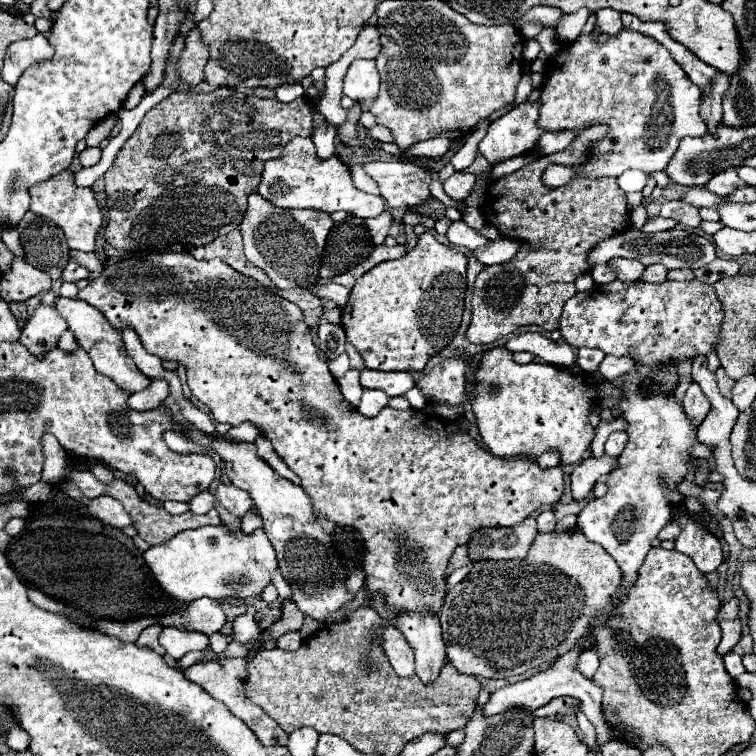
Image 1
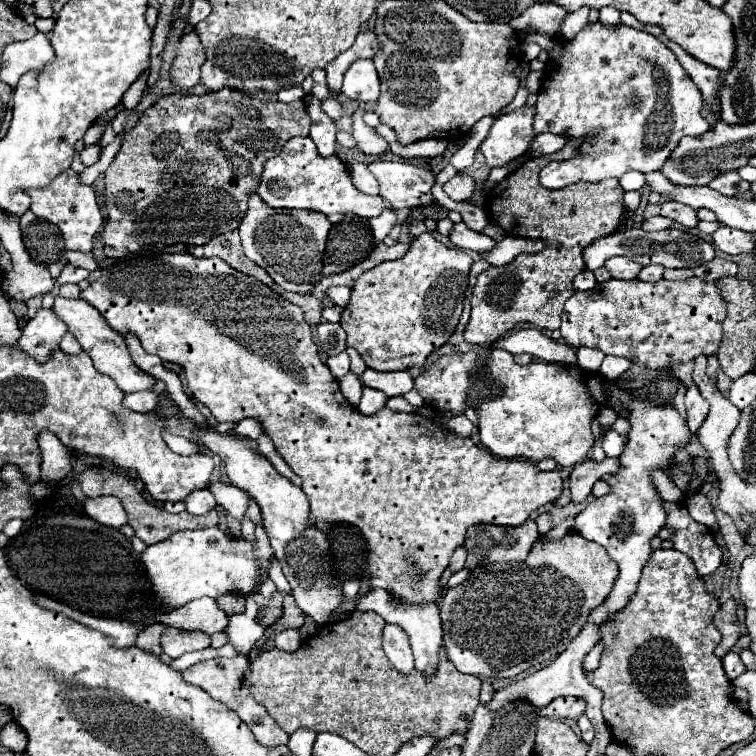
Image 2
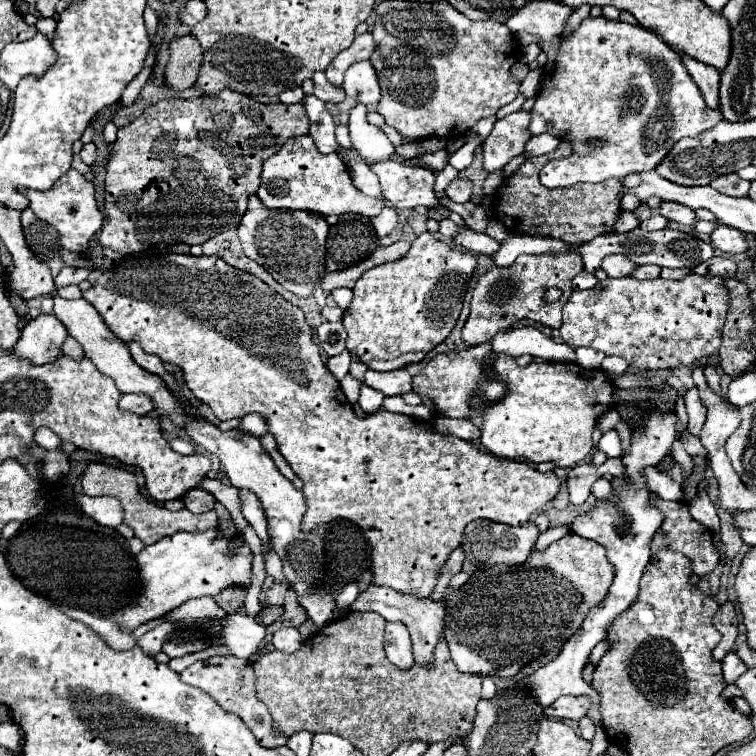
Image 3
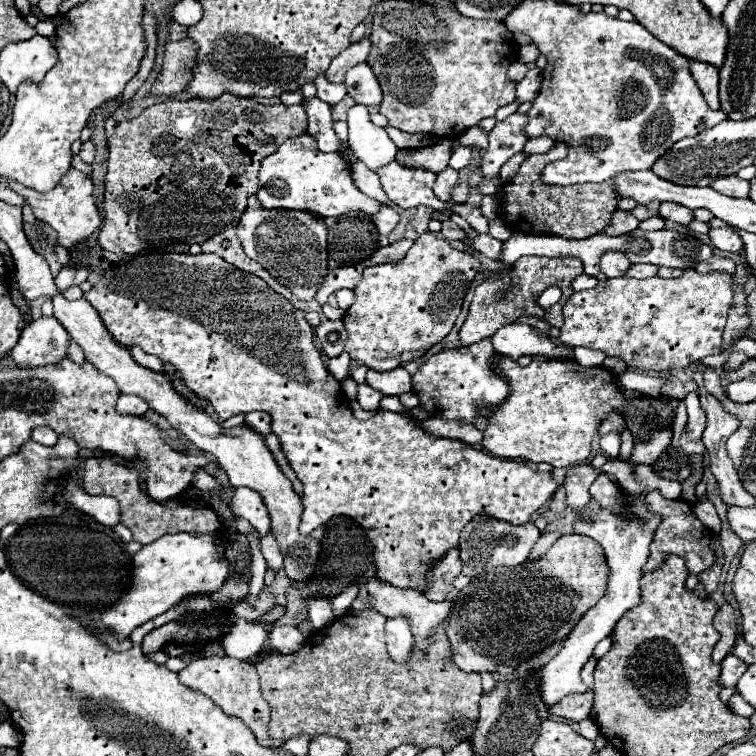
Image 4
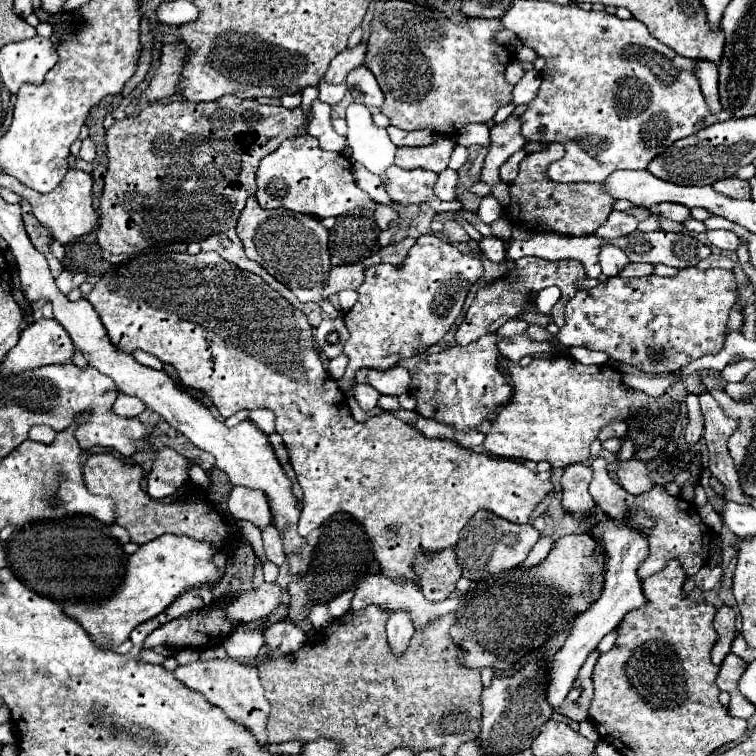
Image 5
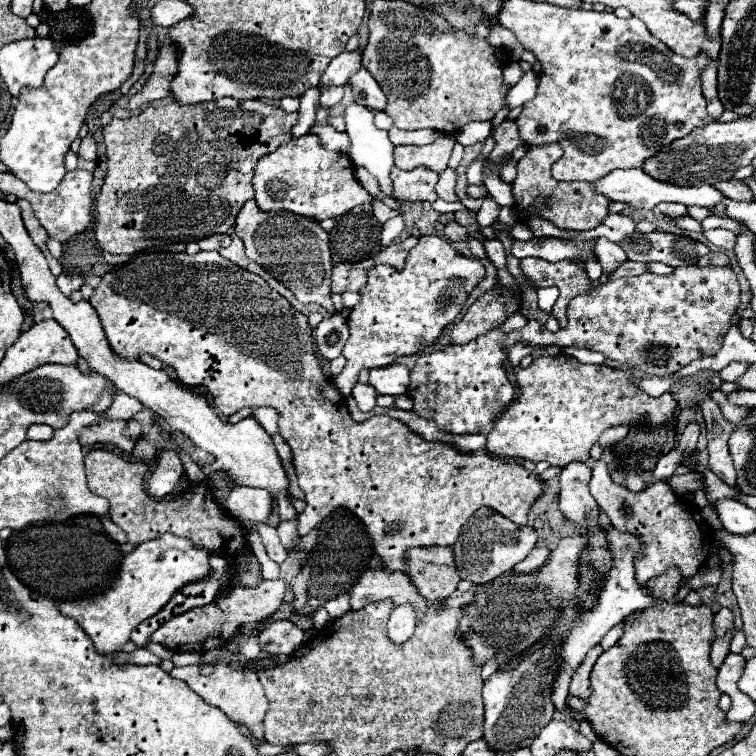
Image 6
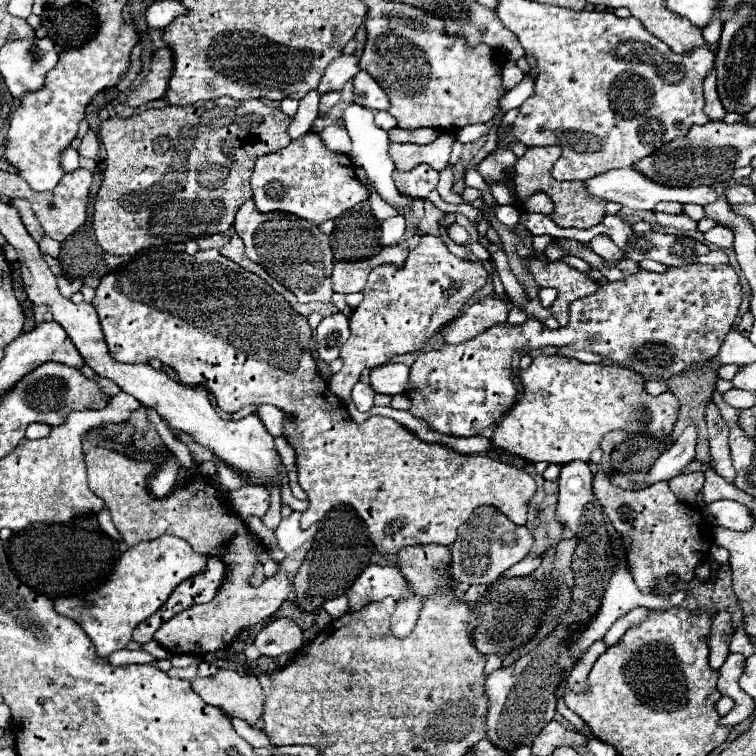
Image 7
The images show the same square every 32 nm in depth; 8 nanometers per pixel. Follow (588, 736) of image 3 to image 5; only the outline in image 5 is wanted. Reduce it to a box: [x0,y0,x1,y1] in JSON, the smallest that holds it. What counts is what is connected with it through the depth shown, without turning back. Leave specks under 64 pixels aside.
[578,718,599,741]

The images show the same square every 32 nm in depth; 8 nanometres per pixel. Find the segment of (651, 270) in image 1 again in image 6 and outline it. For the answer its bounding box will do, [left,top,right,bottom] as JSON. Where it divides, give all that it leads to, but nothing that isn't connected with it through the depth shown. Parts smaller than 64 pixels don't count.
[608,262,650,278]

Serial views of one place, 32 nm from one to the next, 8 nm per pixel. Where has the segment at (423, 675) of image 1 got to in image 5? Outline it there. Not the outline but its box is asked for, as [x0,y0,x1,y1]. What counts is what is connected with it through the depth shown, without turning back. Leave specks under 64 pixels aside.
[352,574,464,632]

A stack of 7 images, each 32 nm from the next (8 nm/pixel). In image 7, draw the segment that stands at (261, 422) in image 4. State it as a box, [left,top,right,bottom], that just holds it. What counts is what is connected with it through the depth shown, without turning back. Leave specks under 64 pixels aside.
[256,404,286,436]

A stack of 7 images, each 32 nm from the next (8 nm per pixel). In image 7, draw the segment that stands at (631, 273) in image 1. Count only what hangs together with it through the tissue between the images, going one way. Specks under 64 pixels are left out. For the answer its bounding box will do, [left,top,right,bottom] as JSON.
[590,236,624,264]

